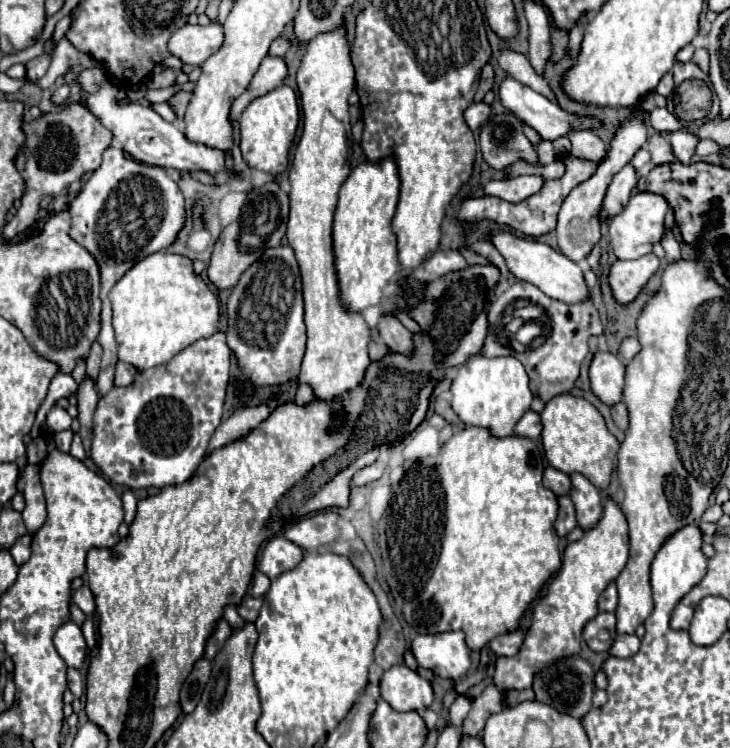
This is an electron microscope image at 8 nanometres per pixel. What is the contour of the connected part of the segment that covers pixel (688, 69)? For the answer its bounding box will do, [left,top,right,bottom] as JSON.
[672,62,714,91]

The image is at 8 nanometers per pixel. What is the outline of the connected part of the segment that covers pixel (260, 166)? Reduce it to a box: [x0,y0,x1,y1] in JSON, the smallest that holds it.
[240,86,298,174]

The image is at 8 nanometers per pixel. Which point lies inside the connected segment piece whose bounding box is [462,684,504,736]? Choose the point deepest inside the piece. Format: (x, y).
(491, 701)

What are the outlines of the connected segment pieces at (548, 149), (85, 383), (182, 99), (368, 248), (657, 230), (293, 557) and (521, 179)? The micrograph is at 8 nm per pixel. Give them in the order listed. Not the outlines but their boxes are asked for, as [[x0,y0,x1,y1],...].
[[538,141,556,164],[78,376,98,454],[170,92,192,120],[334,156,400,312],[610,192,668,260],[258,536,302,580],[484,176,544,202]]

